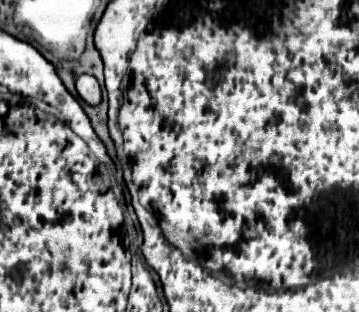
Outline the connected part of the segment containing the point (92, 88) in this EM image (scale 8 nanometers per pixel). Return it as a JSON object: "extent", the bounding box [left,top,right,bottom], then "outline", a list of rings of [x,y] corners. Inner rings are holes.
{"extent":[76,74,102,106],"outline":[[[82,74],[78,80],[76,80],[76,90],[80,94],[80,98],[90,104],[90,106],[96,106],[102,98],[102,92],[100,92],[100,84],[94,76],[90,74]]]}

